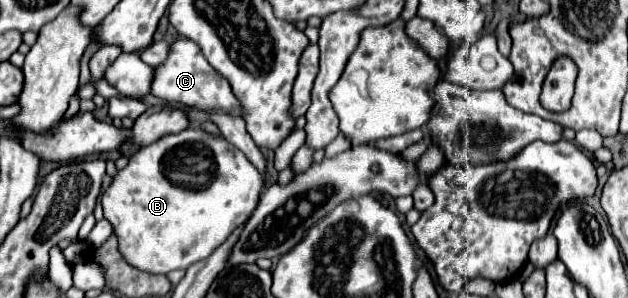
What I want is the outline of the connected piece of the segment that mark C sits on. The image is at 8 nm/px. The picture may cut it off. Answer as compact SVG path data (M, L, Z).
M177 39L171 45L167 61L155 69L155 79L151 85L151 93L155 97L161 97L169 103L181 103L189 109L199 109L203 113L213 113L213 111L225 111L231 117L243 117L243 107L239 99L235 99L231 85L227 79L223 79L203 57L201 49L197 43L189 39Z

